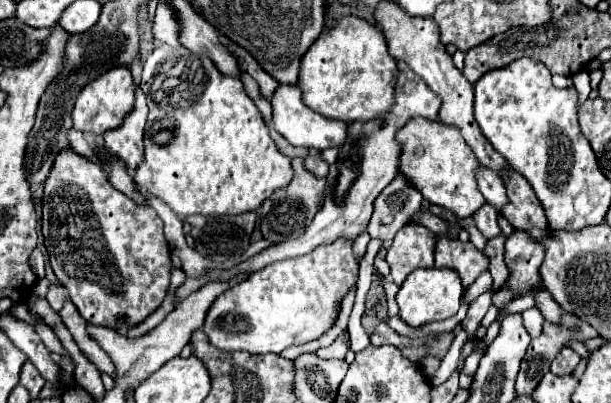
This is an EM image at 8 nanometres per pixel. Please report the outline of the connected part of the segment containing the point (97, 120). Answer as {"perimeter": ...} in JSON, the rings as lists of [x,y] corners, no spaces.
{"perimeter":[[[115,67],[113,71],[107,71],[93,83],[81,91],[77,97],[75,109],[73,109],[73,127],[81,133],[93,133],[93,135],[103,135],[111,129],[121,127],[123,119],[133,111],[135,105],[135,89],[137,85],[133,83],[131,71],[127,67]]]}

